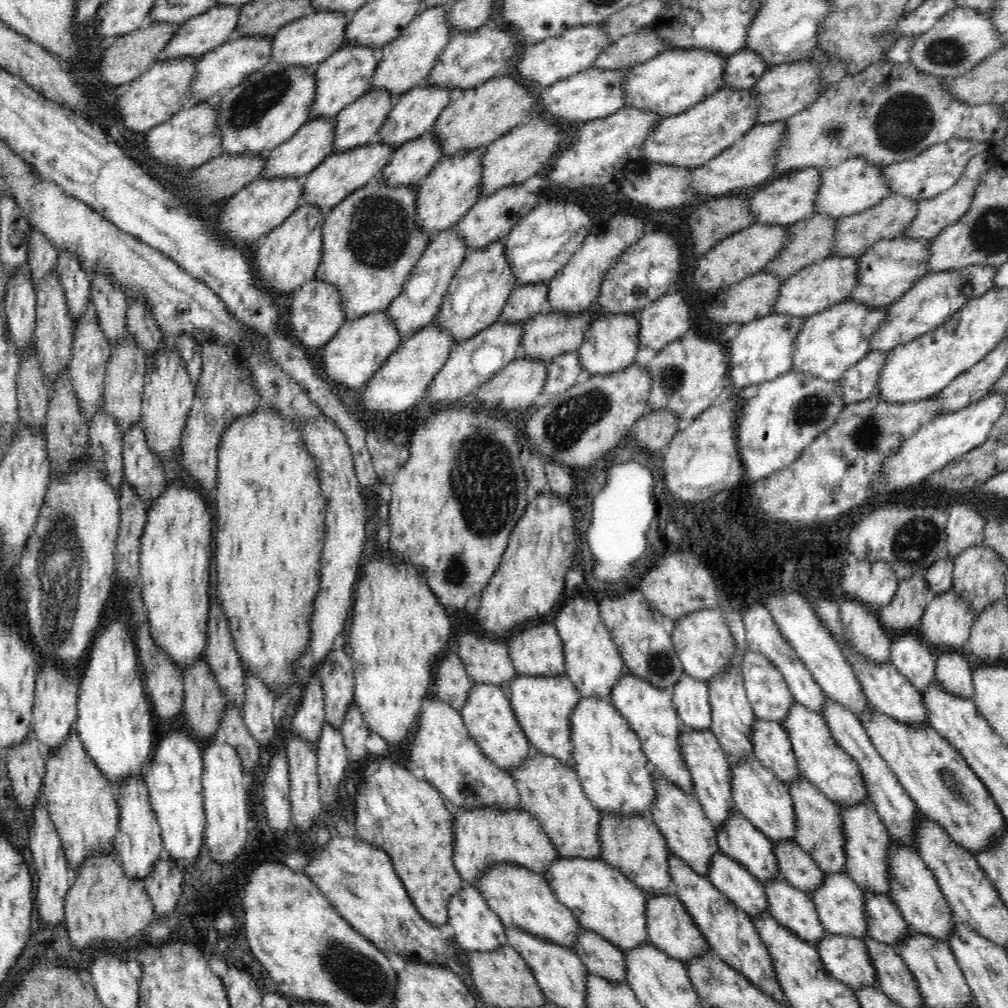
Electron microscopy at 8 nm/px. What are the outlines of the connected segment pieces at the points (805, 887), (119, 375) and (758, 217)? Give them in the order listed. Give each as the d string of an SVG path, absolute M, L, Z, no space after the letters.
M794 841L774 843L779 874L794 888L811 894L824 882L816 862Z
M127 332L127 336L118 342L118 346L111 346L111 354L105 371L104 378L104 409L106 414L111 414L115 417L120 430L124 433L130 426L136 426L140 423L142 414L142 398L144 392L144 378L145 378L145 352L135 343L136 340L132 339L132 335Z
M808 167L800 169L794 176L772 181L763 190L749 198L749 209L756 223L776 224L789 227L795 222L810 218L815 212L815 198L821 183L821 169Z

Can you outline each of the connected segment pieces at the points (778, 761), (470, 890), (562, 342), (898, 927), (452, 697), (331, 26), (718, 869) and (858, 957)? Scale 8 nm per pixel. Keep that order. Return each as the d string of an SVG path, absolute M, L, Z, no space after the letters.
M756 718L752 730L754 756L771 770L782 783L794 783L803 778L786 729L779 722Z
M462 880L462 890L456 890L456 894L452 894L452 898L448 902L448 912L449 922L447 924L455 929L453 942L457 948L492 952L507 944L507 928L504 927L498 914L490 908L482 893L465 880Z
M549 309L536 314L532 319L522 324L524 334L520 344L520 354L532 360L544 360L544 363L552 363L554 358L567 353L568 351L577 351L588 332L591 319L598 317L596 309L589 309L586 313L580 315L560 315Z
M862 889L862 893L866 897L868 912L867 933L882 944L896 947L896 944L904 940L911 930L901 910L886 894L865 889Z
M447 651L440 656L440 662L435 668L430 692L460 711L468 700L472 684L473 680L466 672L464 661L456 653Z
M309 10L283 26L271 40L271 60L278 64L316 68L345 42L348 18L335 10Z
M716 854L708 866L712 884L751 918L769 914L764 884L743 865L728 856Z
M827 933L816 949L824 968L853 991L860 986L878 987L876 969L862 939Z

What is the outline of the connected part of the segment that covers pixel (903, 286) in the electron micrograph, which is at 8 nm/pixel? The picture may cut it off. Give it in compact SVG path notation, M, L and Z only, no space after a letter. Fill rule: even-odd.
M904 234L892 239L880 239L858 257L857 283L848 300L872 307L888 308L908 292L916 282L928 273L930 241L908 238Z

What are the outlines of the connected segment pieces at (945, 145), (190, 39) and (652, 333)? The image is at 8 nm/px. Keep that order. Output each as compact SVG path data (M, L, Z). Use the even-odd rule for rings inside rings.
M951 138L948 142L942 142L928 147L924 152L917 154L912 159L904 159L902 162L893 162L882 168L883 179L892 193L902 194L912 200L922 201L934 198L937 194L952 188L956 180L960 178L968 160L984 149L983 144L968 139Z
M217 4L204 11L204 14L191 17L176 28L174 36L165 46L163 56L201 58L207 52L222 46L237 28L239 11L234 6Z
M676 290L649 303L638 318L640 349L659 351L670 342L682 339L684 334L690 335L690 308Z

